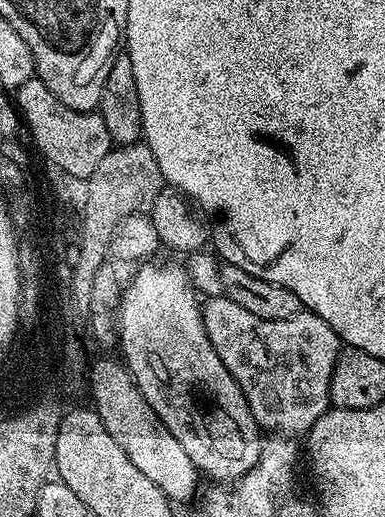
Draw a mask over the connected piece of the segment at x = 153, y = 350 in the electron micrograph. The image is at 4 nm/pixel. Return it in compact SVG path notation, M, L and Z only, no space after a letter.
M145 263L140 266L141 269L133 278L124 286L120 301L120 324L119 324L119 350L120 356L123 358L124 364L127 366L129 375L132 377L137 389L143 395L143 399L147 399L147 403L155 411L155 415L159 415L159 419L167 427L167 431L171 431L171 435L175 435L175 439L179 439L179 444L183 447L183 451L187 451L187 455L191 455L191 463L195 463L195 467L202 474L205 473L213 483L232 483L240 481L242 477L246 477L251 471L251 467L255 467L255 463L259 463L259 455L261 454L261 442L263 440L263 430L257 421L251 415L251 407L247 403L247 399L243 395L243 391L239 387L239 383L231 375L231 371L227 371L227 367L223 367L223 359L219 359L219 355L215 351L215 347L211 347L211 339L205 330L205 319L203 316L203 305L199 300L199 294L193 288L193 283L184 268L180 264L177 265L153 265L157 263Z

